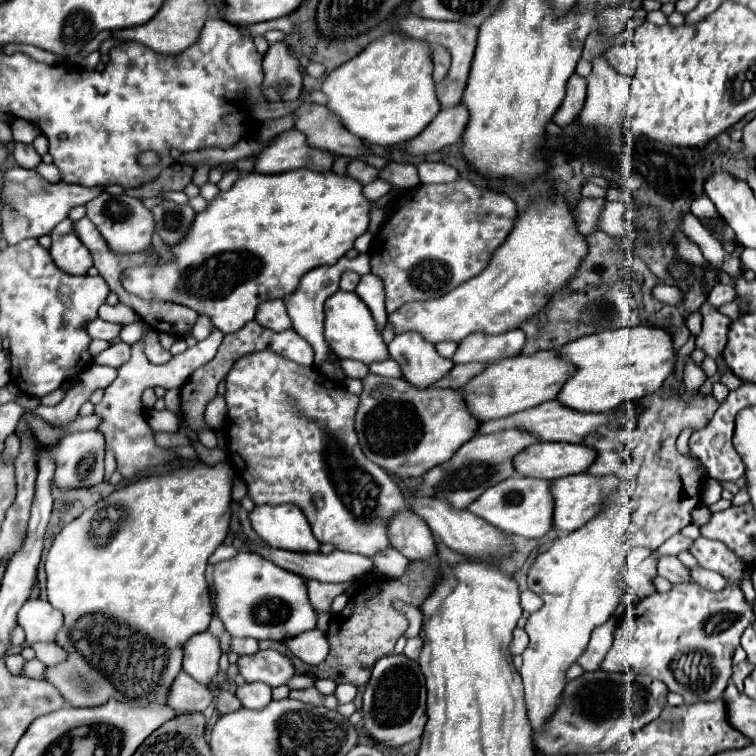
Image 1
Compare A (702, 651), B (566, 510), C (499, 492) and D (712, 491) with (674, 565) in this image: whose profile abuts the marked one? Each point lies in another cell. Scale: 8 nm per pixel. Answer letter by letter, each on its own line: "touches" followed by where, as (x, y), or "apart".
A: touches (681, 580)
B: apart
C: apart
D: apart

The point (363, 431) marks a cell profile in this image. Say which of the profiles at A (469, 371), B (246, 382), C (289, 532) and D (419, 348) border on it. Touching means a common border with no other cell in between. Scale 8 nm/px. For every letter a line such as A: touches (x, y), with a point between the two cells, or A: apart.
A: touches (446, 387)
B: touches (359, 442)
C: apart
D: touches (413, 386)

